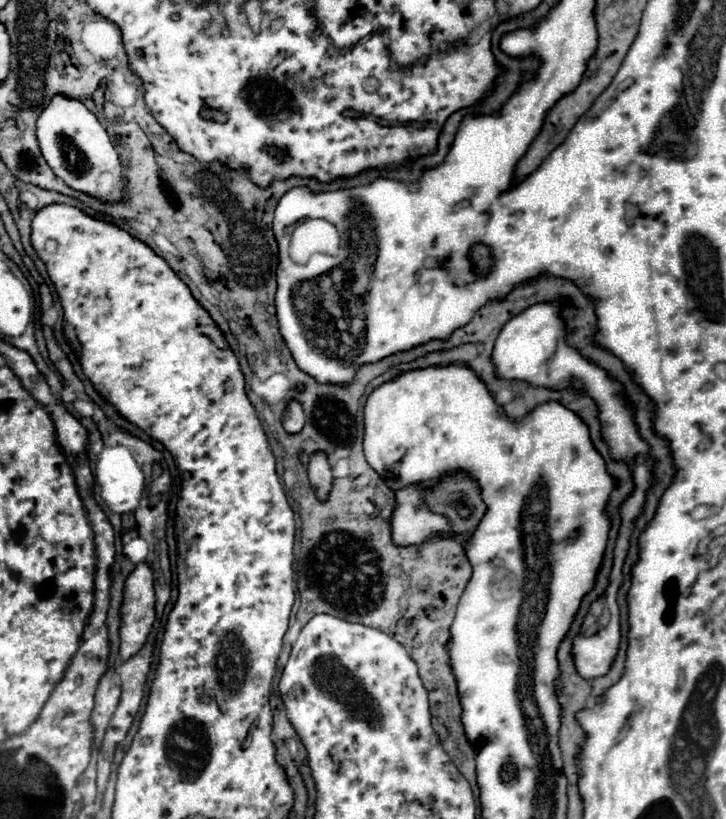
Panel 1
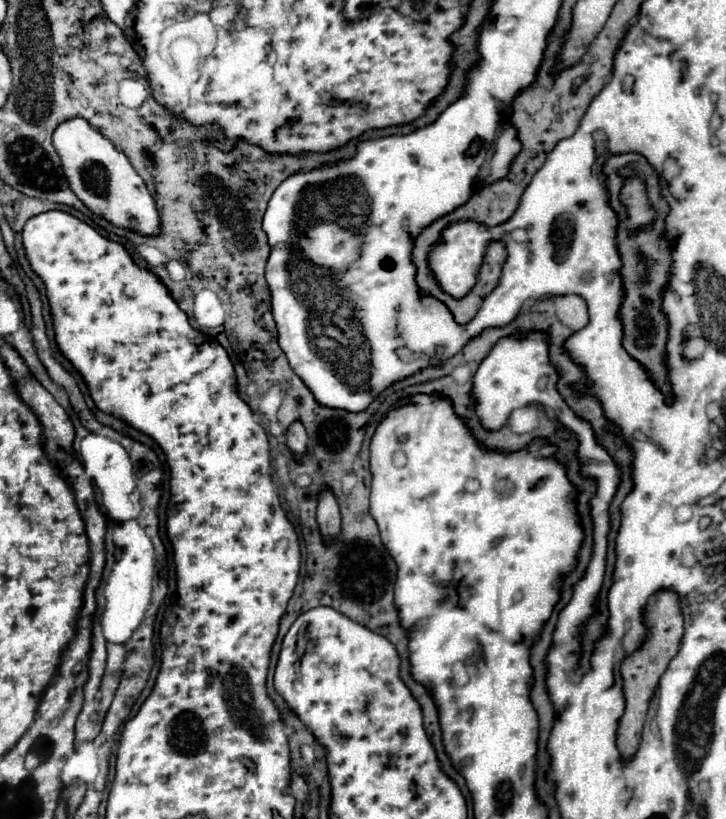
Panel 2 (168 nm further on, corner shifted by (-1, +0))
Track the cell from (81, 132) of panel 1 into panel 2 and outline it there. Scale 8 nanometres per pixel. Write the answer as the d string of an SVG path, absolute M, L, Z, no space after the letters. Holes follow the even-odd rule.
M72 118L56 128L52 140L62 160L62 168L70 182L70 188L94 214L106 218L118 228L126 228L142 236L160 234L160 214L152 194L146 188L146 182L138 176L128 158L118 152L108 138L94 130L86 120Z

